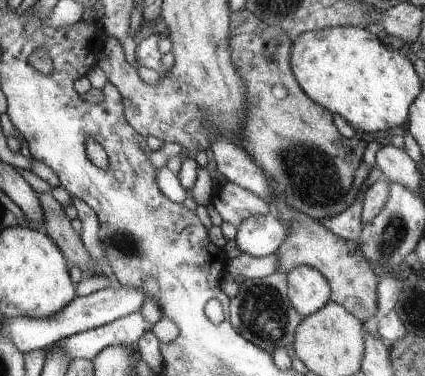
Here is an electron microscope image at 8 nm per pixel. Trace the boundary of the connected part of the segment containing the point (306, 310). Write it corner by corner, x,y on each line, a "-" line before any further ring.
299,265
287,274
291,305
302,318
312,316
331,300
331,285
319,269

